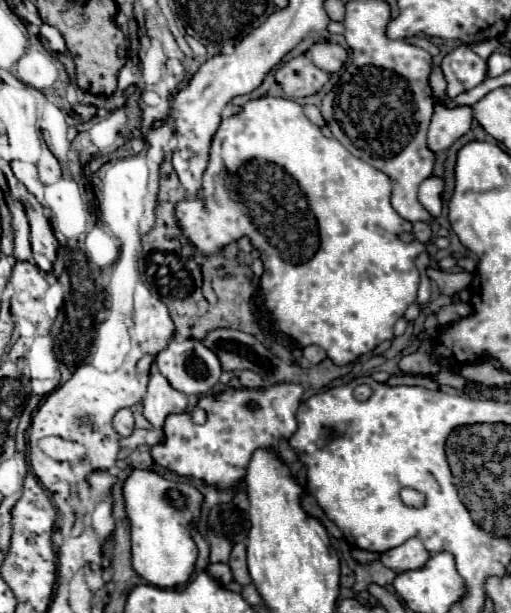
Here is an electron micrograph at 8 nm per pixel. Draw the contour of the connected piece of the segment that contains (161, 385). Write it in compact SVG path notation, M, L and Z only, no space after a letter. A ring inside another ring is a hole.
M159 372L151 374L147 394L143 398L143 414L153 424L153 428L161 428L169 414L181 414L187 410L187 396L167 382L167 378Z

